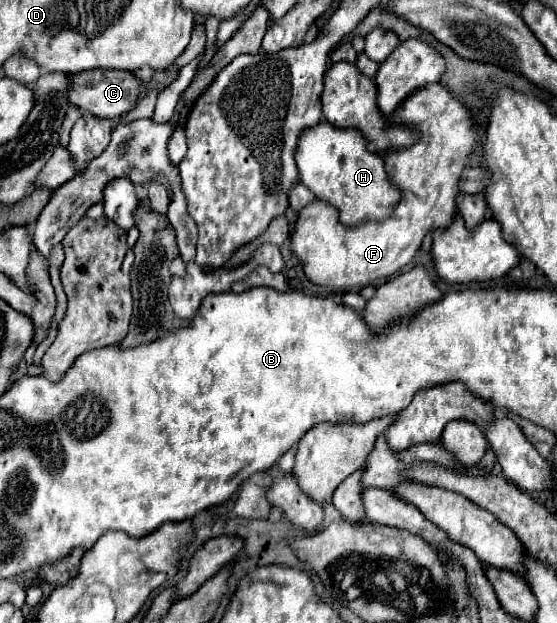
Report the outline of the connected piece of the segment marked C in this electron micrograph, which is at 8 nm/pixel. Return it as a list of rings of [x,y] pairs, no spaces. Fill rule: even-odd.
[[[79,71],[69,77],[67,99],[73,105],[97,117],[117,119],[135,107],[135,101],[139,97],[139,87],[141,87],[141,81],[137,81],[135,75],[129,71]]]

